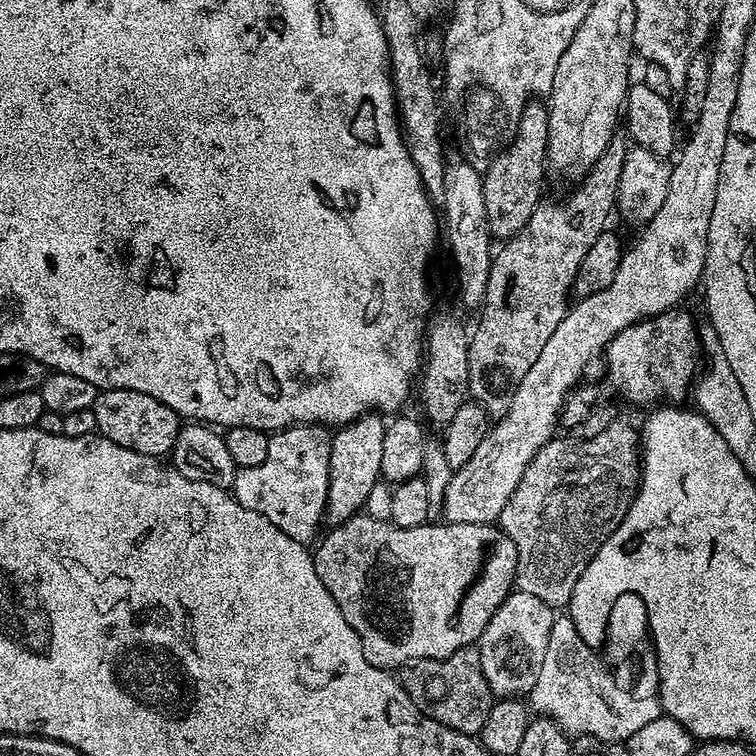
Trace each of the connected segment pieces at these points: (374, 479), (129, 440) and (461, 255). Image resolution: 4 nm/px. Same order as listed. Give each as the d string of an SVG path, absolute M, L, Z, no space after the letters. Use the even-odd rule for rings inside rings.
M365 414L337 427L331 433L330 478L328 479L328 497L324 507L324 520L335 526L346 522L363 509L367 494L375 484L381 481L382 440L386 420L380 414Z
M105 388L97 391L91 410L99 435L110 438L110 442L118 442L118 446L126 446L126 450L157 458L171 453L182 427L181 417L170 410L170 406L162 406L158 398L150 398L150 394L142 394L138 390Z
M449 151L444 157L442 194L442 232L448 236L448 248L452 251L452 264L456 267L456 284L460 287L460 300L472 310L484 303L486 282L490 278L494 237L486 218L486 194L481 169L459 151Z

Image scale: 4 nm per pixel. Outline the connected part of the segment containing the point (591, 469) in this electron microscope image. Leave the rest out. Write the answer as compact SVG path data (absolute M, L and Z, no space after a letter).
M623 419L606 426L602 434L575 443L553 438L534 454L498 521L518 550L515 587L534 594L553 610L567 609L574 582L626 518L642 467L637 429L623 424Z

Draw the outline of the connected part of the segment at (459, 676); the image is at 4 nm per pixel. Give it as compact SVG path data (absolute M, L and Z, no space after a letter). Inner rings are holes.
M476 646L459 648L441 660L415 660L413 664L403 665L399 669L398 679L422 714L467 736L480 733L494 703L492 690L479 666Z

